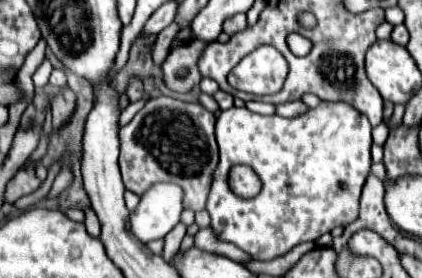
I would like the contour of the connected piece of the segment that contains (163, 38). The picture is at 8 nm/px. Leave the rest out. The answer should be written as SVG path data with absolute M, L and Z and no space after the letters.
M172 23L166 31L162 31L162 33L156 37L156 49L154 49L154 53L152 53L152 61L154 61L156 67L160 67L162 57L168 55L168 51L170 51L170 43L172 43L174 37L178 35L178 31L180 31L180 27L178 27L176 23Z

